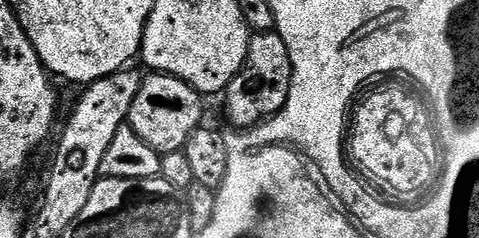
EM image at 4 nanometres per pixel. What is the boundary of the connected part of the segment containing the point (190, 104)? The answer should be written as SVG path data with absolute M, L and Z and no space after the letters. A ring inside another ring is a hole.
M148 73L141 78L138 97L134 97L134 105L130 105L127 126L132 127L134 133L138 133L138 137L142 137L142 141L146 141L146 145L150 145L150 149L159 151L161 156L169 155L175 151L183 151L193 133L199 131L202 126L200 118L204 115L203 102L205 103L205 100L200 92L195 91L186 81L173 75Z

